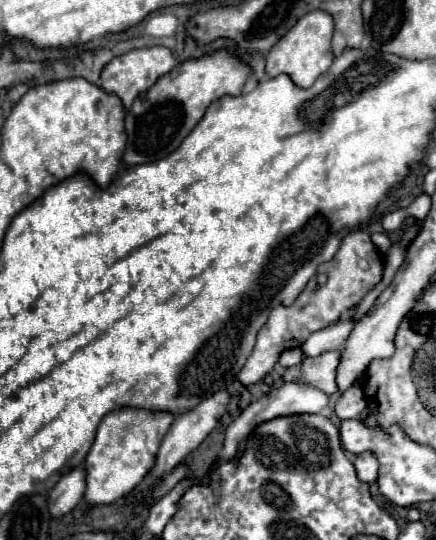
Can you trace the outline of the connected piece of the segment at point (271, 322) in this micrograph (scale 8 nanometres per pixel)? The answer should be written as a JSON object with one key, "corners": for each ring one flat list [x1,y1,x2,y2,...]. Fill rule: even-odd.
{"corners":[[351,231,349,235,343,237,341,247,335,253,335,257,331,261,319,265,319,273,327,273,329,279,325,285,317,285,317,279,311,277,309,283,305,285,305,289,299,293,299,297,291,305,277,305,271,311,267,323,257,333,257,343,253,347,253,353,249,355,245,367,239,373,239,381,244,386,261,381,273,369,273,365,277,363,277,359,283,351,301,347,311,333,331,325,333,321,339,321,345,311,355,307,365,297,365,293,381,281,383,261,381,261,377,247,373,245,369,233]]}

